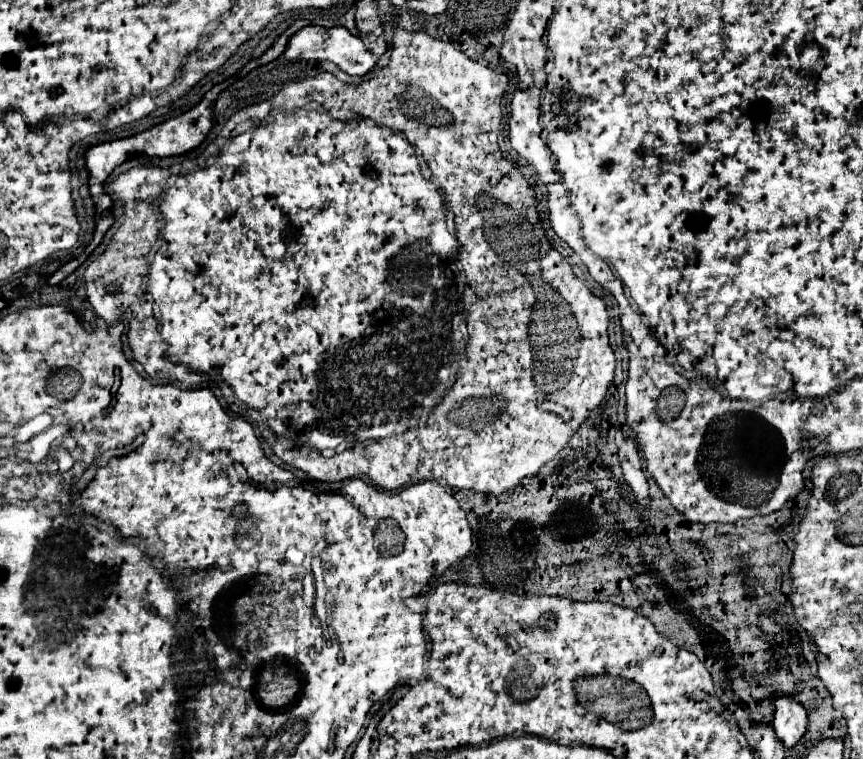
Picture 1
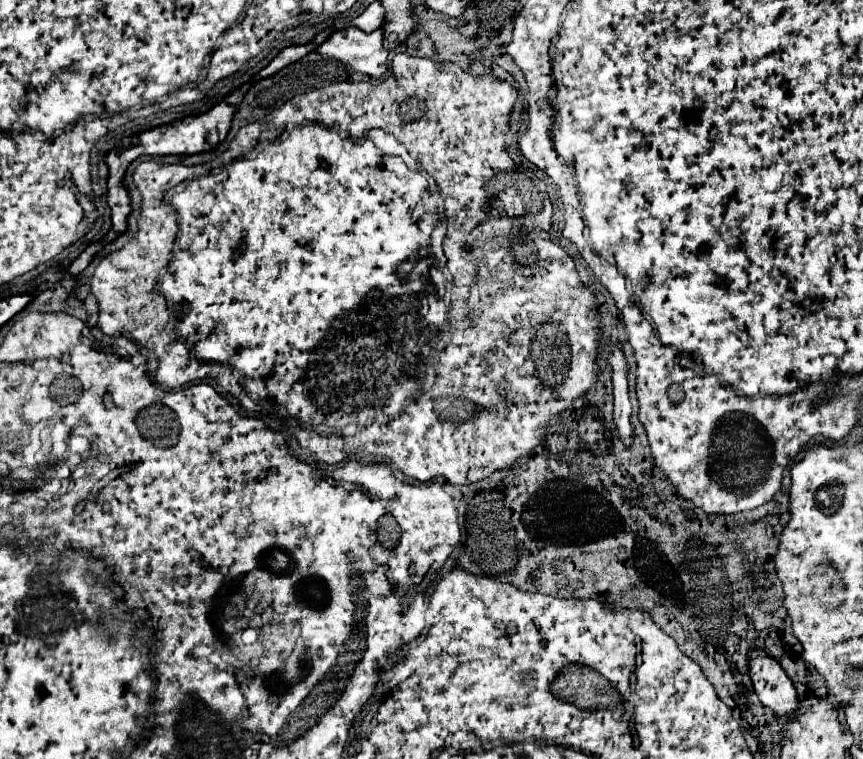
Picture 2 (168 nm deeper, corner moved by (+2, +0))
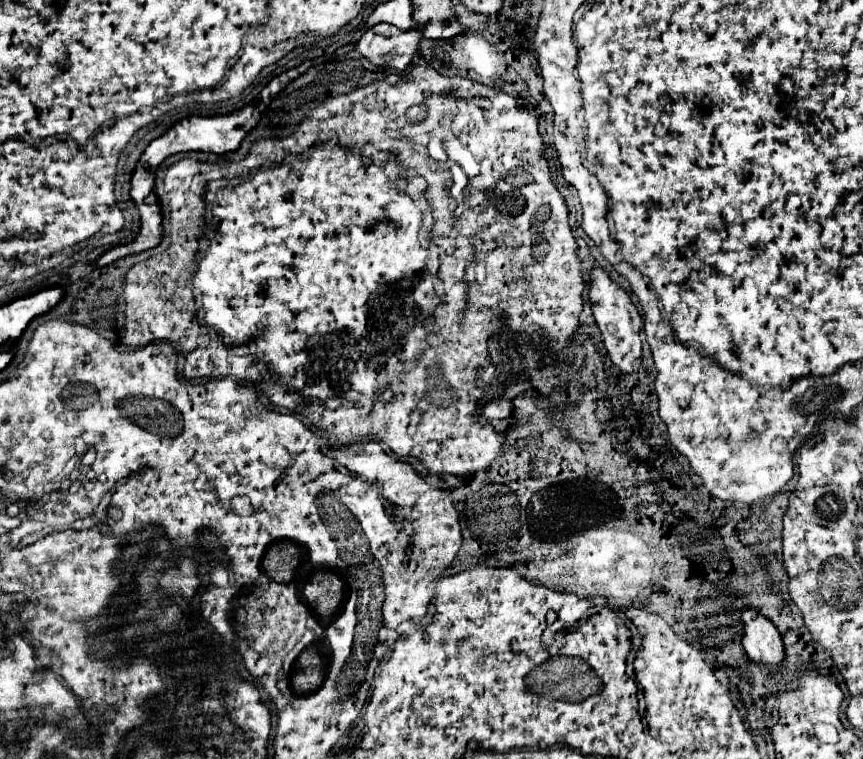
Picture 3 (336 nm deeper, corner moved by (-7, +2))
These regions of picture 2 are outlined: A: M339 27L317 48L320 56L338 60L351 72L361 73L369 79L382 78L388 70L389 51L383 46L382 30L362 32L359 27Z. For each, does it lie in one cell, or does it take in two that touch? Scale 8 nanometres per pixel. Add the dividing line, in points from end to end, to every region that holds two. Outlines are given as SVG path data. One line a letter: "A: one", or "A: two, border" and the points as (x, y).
A: one

